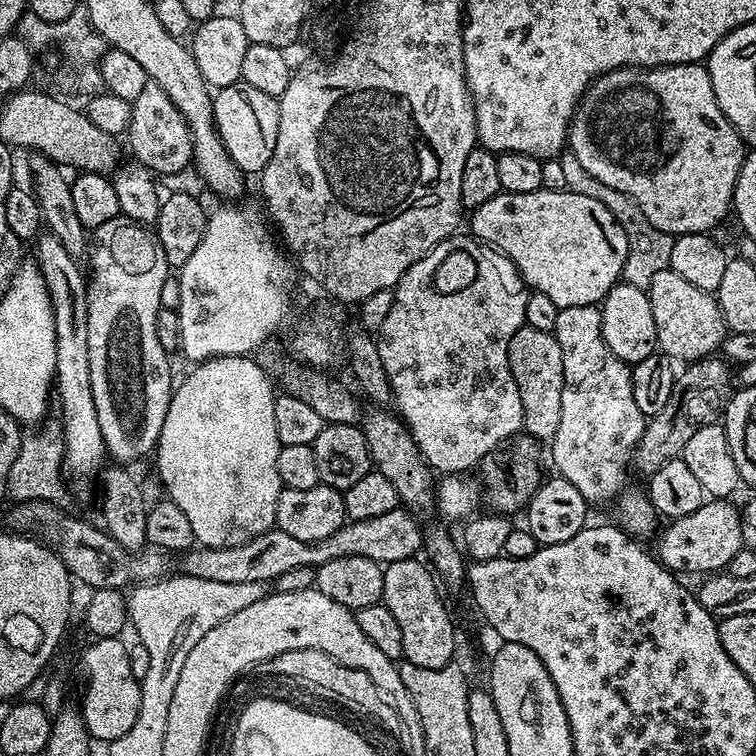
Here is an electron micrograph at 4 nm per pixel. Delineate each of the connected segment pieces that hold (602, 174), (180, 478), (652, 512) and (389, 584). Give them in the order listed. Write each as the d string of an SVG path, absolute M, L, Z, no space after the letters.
M703 63L698 64L671 64L665 68L619 68L610 70L606 74L596 77L589 84L580 100L576 112L572 115L572 123L568 126L568 143L570 154L582 162L582 170L590 174L590 178L598 178L606 186L626 194L646 214L646 218L658 230L668 232L673 238L682 234L695 232L711 233L733 211L732 195L734 186L738 182L740 168L744 164L746 145L740 139L738 130L728 121L726 114L722 114L722 106L718 106L718 98L714 98L714 82L710 82L710 74Z
M251 355L247 356L219 356L218 358L214 358L213 360L205 360L203 362L197 363L195 365L196 368L192 373L189 374L188 377L185 378L184 381L177 383L175 385L172 401L170 402L170 410L166 410L166 422L162 422L162 434L158 438L158 442L156 443L156 450L154 453L154 461L156 460L156 468L160 473L158 473L158 479L162 485L163 491L166 493L167 499L173 500L174 503L181 508L186 514L186 519L190 522L190 527L194 530L194 538L196 539L196 544L202 548L225 548L226 546L238 546L242 542L250 542L252 538L258 538L258 534L262 534L263 532L269 532L271 528L277 527L276 525L276 511L278 510L278 500L279 494L282 489L282 485L280 479L278 478L278 454L280 453L282 445L278 442L278 430L274 430L274 402L277 398L277 393L275 391L272 392L272 384L268 381L268 376L263 372L265 369L261 367L259 363L258 365L252 361L253 357Z
M597 305L560 309L554 335L562 349L564 385L562 418L558 422L558 434L550 442L552 464L556 467L553 469L572 483L589 505L608 504L621 495L619 527L633 538L645 538L657 531L657 510L648 501L647 491L632 488L624 492L628 484L627 468L633 463L646 423L638 402L634 402L631 367L606 346L606 338L602 338L602 314Z
M413 558L383 565L383 603L394 614L398 627L402 629L403 659L414 666L426 666L438 670L453 663L456 652L456 628L452 616L436 589L437 577L423 559Z

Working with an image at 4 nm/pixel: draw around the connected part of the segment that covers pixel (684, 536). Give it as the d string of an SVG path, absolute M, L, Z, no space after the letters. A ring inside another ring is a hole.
M712 498L703 504L694 514L671 521L664 533L659 533L660 541L654 547L655 555L664 567L677 574L684 572L719 573L727 569L730 558L745 547L744 532L746 525L742 512L724 498Z

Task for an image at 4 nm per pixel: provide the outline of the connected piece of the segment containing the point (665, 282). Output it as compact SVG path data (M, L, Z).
M671 268L658 270L646 291L650 298L650 311L654 314L656 343L664 355L671 356L676 362L691 362L711 357L723 345L726 327L713 293L698 290L698 286L686 282L686 278L674 274Z

